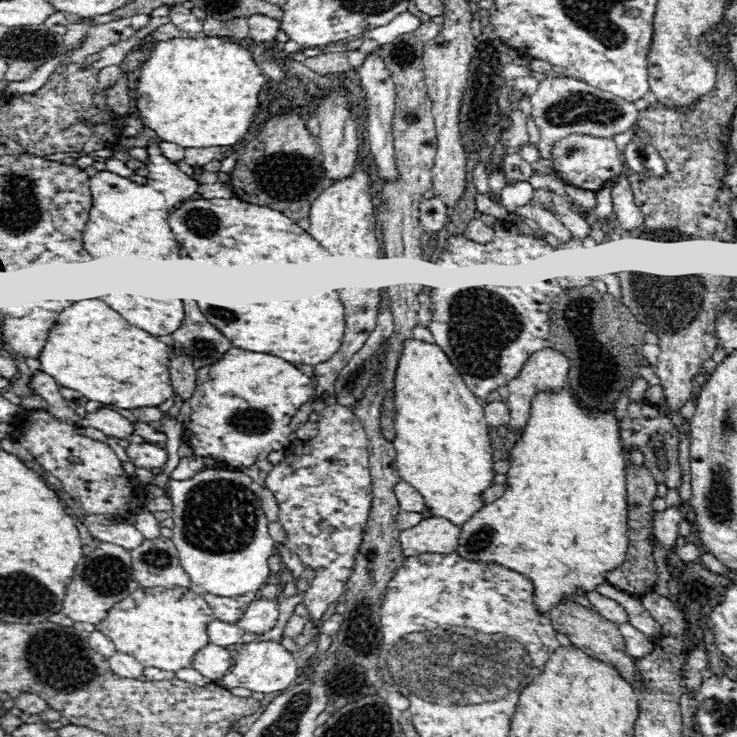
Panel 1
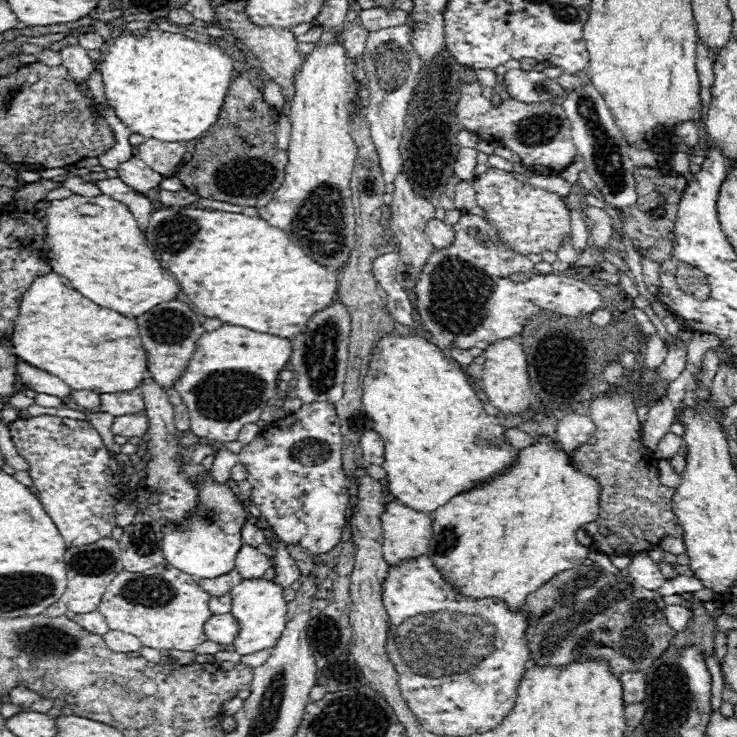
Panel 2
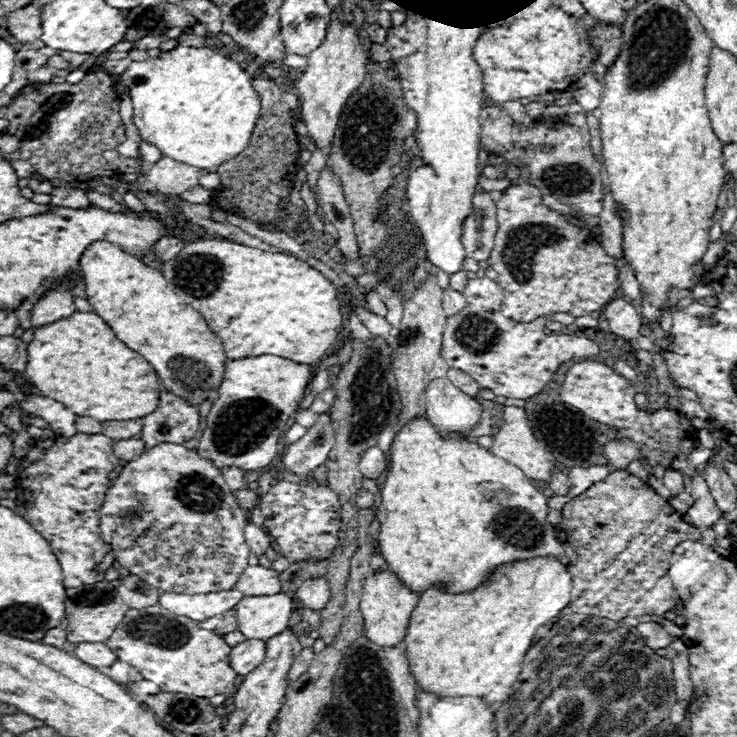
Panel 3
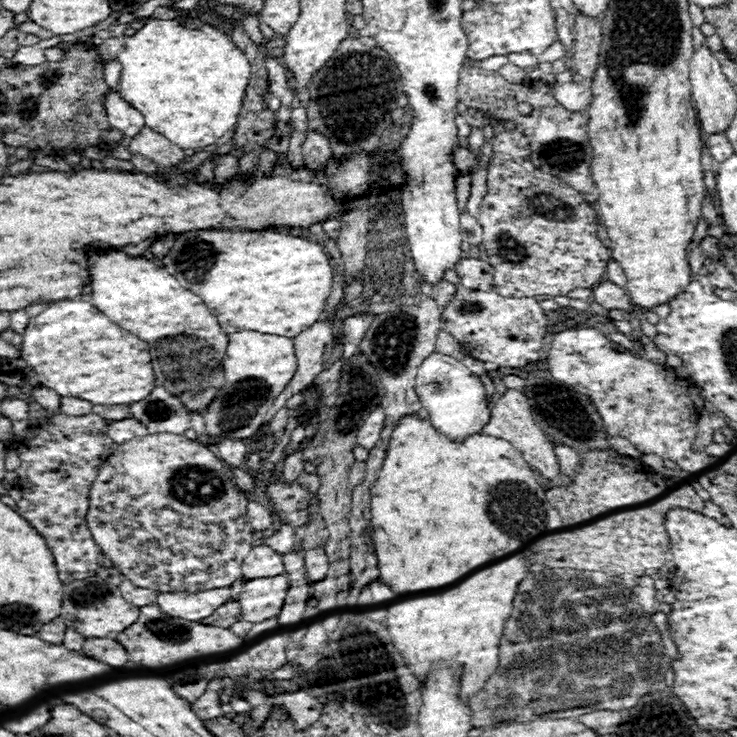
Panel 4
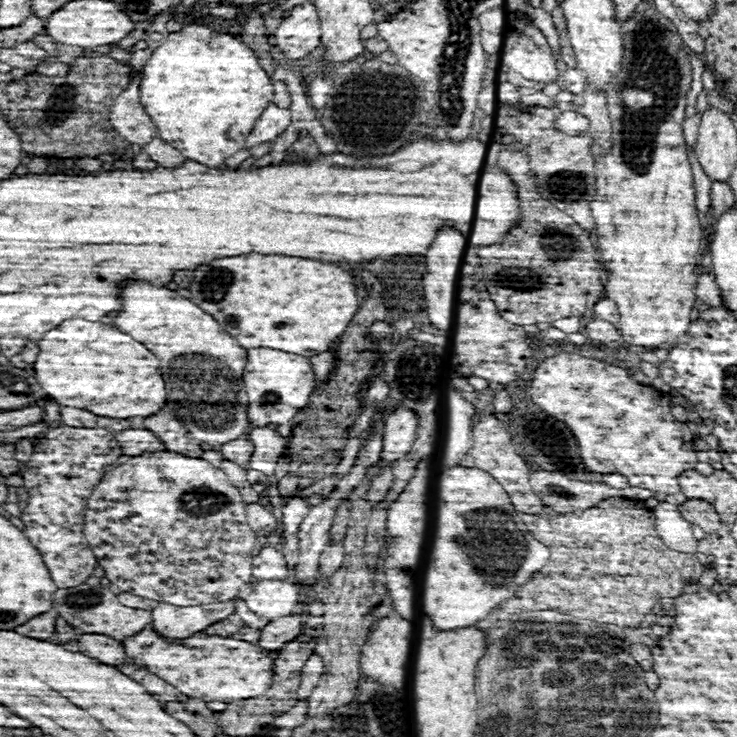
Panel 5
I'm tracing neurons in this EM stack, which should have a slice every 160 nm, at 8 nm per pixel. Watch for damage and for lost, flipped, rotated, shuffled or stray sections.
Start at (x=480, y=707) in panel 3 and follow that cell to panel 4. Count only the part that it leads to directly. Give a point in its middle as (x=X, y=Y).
(x=444, y=723)

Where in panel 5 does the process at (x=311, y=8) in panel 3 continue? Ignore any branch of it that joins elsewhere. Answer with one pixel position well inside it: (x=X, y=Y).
(x=299, y=33)

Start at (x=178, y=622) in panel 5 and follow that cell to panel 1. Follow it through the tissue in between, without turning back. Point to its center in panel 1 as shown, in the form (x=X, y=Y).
(x=223, y=540)

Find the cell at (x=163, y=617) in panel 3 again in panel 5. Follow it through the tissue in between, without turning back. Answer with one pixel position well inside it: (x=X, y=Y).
(x=224, y=669)

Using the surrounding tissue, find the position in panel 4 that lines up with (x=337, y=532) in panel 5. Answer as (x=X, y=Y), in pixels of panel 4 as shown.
(x=324, y=520)

